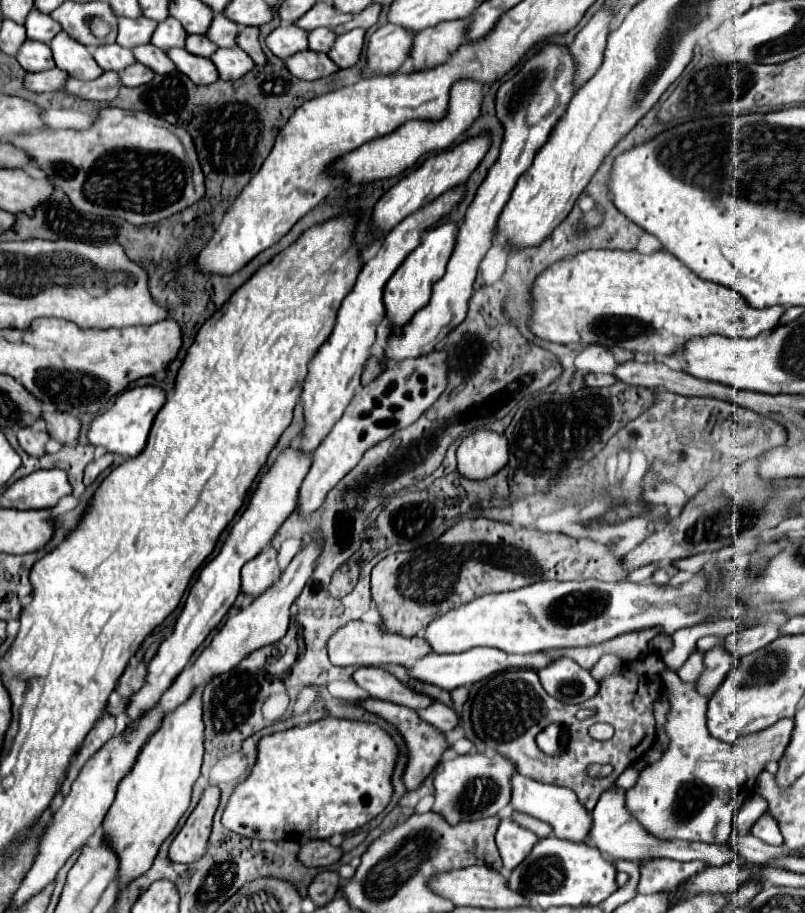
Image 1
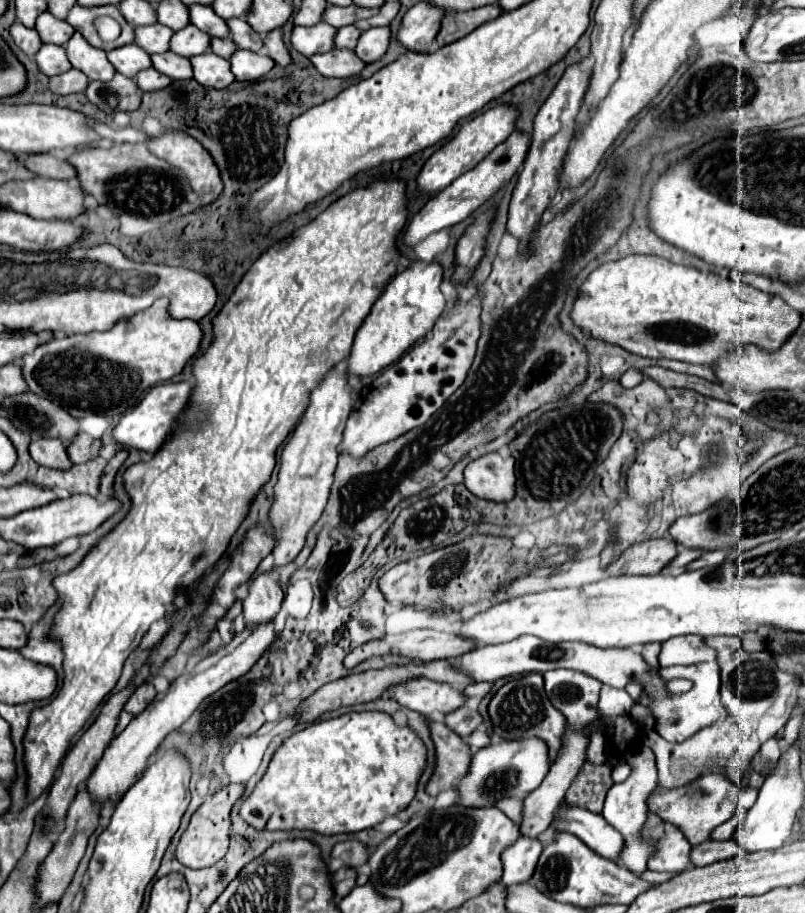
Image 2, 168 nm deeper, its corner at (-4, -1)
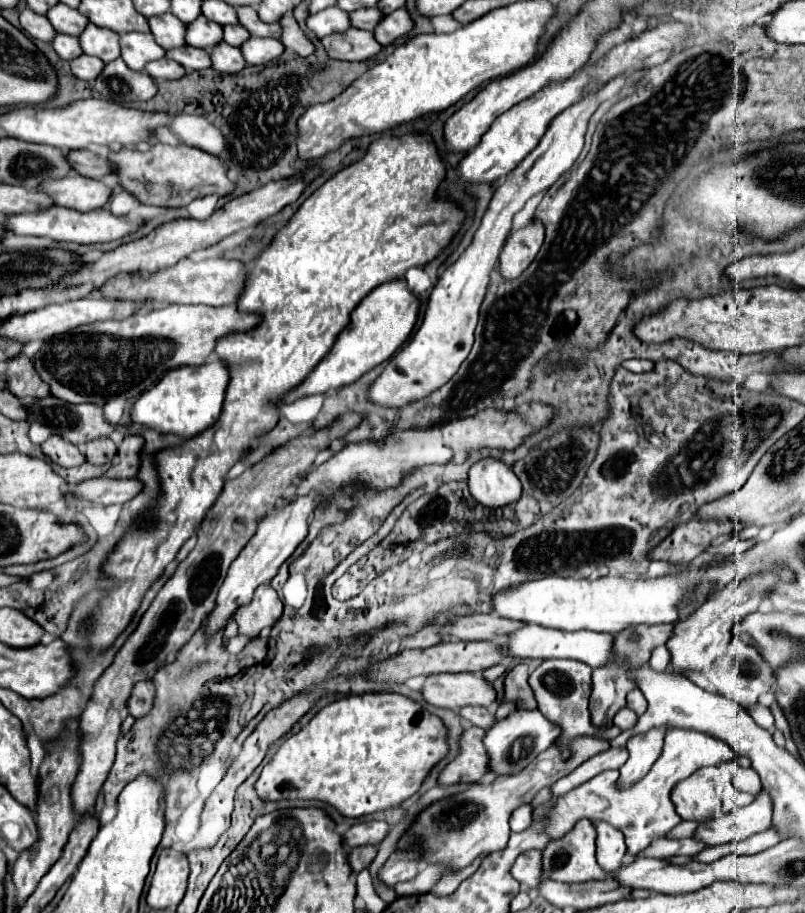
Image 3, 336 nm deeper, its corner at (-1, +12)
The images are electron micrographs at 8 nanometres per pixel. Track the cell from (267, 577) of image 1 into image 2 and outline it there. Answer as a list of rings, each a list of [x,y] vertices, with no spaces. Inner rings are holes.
[[[271,572],[259,574],[249,584],[249,596],[243,600],[245,626],[271,622],[279,614],[281,602],[283,602],[283,590],[277,578]]]

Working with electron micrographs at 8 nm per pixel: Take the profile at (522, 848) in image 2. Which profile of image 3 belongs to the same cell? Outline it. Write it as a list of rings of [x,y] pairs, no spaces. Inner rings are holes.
[[[532,849],[532,851],[524,851],[516,857],[514,865],[510,867],[512,877],[522,885],[522,889],[526,891],[534,891],[540,883],[540,875],[542,875],[542,865],[540,865],[540,857],[542,853]]]

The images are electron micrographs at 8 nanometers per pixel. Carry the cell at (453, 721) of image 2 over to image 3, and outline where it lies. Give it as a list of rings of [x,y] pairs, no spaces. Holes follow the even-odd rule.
[[[462,707],[458,711],[458,715],[466,721],[470,721],[472,725],[482,727],[482,729],[488,729],[494,723],[494,715],[486,707]]]

